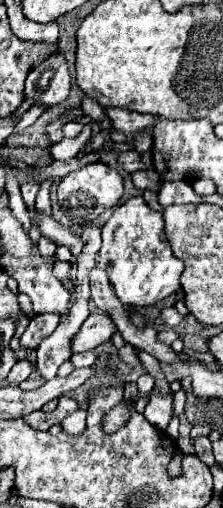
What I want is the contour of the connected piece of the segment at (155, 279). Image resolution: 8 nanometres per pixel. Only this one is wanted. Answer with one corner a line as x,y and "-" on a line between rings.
137,196
117,206
103,226
103,246
97,252
97,268
107,272
111,284
115,286
117,298
123,304
141,308
153,306
169,294
175,294
181,288
179,278
185,264
175,258
171,244
167,244
161,212
151,210
143,196

